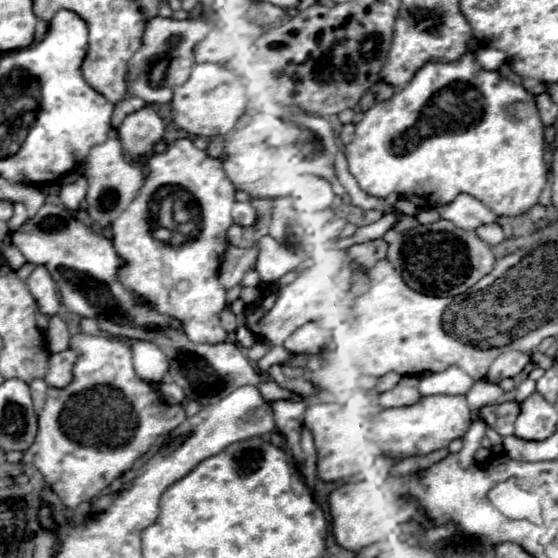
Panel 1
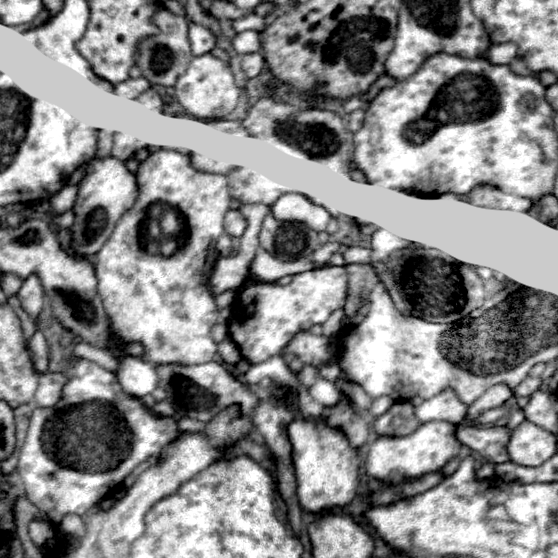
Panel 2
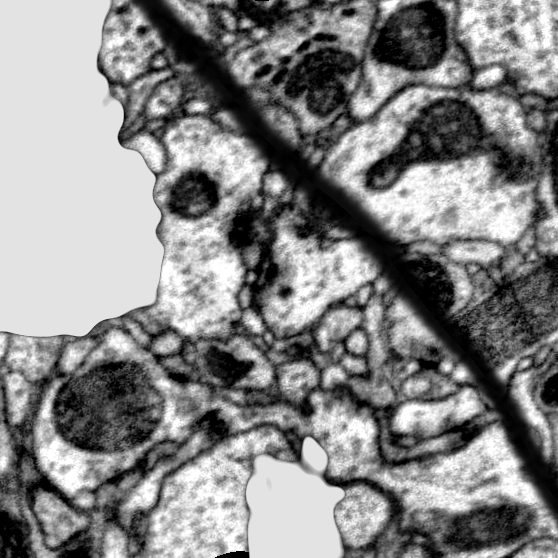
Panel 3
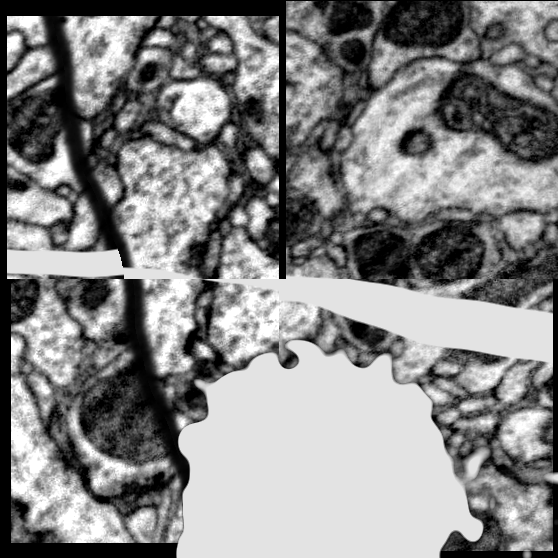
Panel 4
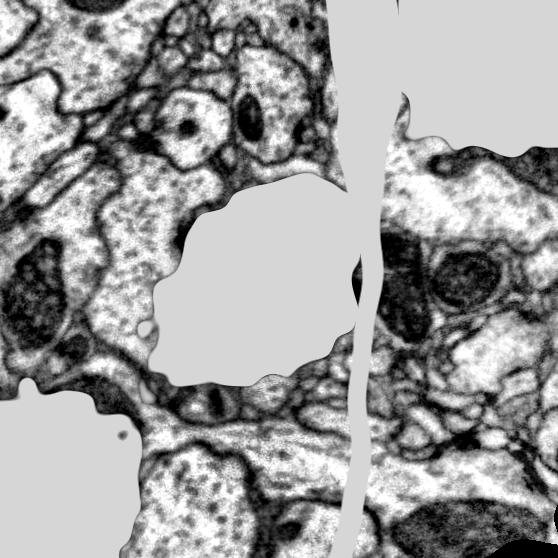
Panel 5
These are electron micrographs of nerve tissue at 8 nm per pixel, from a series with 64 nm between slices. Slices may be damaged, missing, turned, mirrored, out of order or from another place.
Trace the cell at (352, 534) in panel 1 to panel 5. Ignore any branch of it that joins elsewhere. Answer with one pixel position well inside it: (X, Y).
(312, 534)

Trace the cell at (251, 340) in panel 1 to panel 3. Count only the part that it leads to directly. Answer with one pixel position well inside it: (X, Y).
(254, 323)

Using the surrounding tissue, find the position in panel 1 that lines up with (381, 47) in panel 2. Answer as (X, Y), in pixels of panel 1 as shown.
(370, 60)

